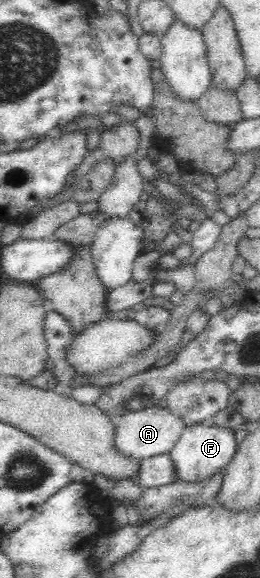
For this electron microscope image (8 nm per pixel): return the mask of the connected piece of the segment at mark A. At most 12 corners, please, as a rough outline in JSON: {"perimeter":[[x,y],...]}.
{"perimeter":[[168,408],[113,418],[114,446],[144,459],[169,451],[184,423]]}

